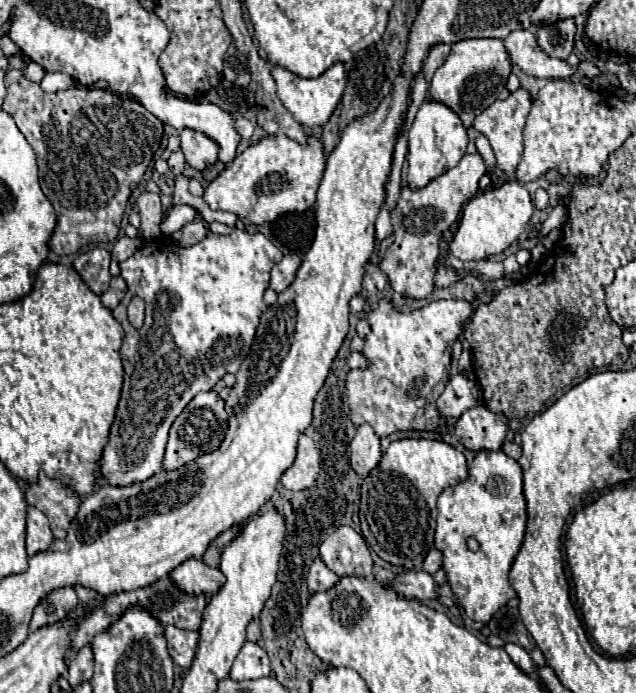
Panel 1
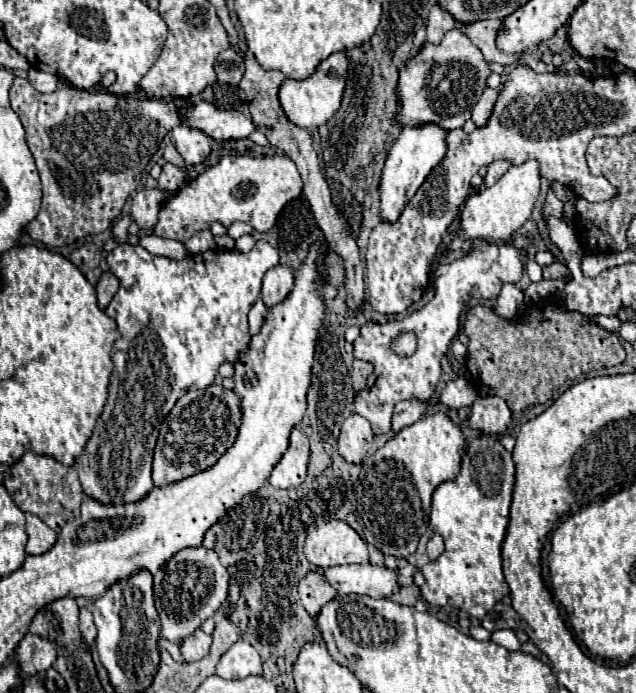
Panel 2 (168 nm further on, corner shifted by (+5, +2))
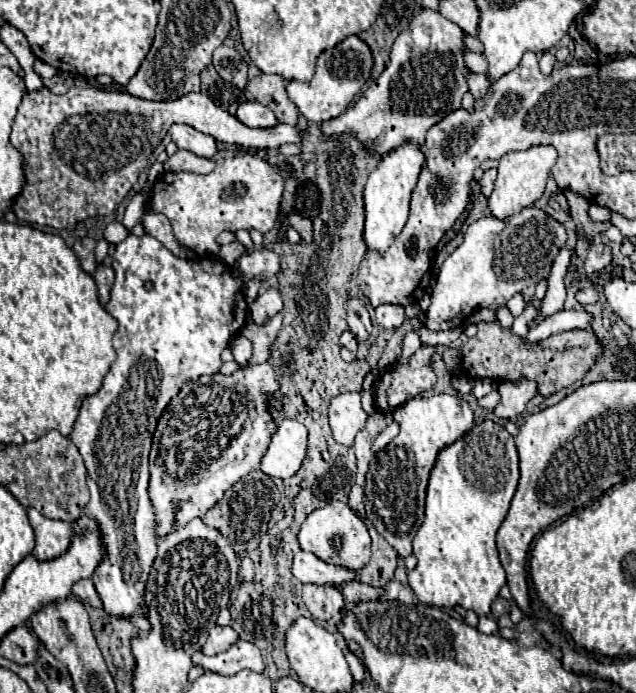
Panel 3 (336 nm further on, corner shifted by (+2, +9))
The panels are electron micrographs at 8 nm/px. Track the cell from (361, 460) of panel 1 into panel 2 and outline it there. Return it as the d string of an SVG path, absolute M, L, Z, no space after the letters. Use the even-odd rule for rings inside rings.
M357 413L349 415L341 425L341 433L337 441L337 449L341 457L349 463L361 465L361 459L367 455L371 443L373 443L373 431L369 421Z

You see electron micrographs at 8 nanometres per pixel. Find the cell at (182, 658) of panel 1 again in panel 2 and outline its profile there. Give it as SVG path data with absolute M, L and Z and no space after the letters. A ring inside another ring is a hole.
M195 631L187 641L183 641L181 653L185 661L199 661L209 655L209 647L211 647L211 635L203 631Z

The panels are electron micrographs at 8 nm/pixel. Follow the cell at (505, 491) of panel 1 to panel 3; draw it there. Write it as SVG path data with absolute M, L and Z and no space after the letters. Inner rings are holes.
M490 418L476 424L458 442L438 454L428 482L426 516L414 538L412 554L418 558L418 566L408 572L408 582L422 604L438 608L462 606L464 610L472 610L478 616L490 614L492 602L506 584L506 572L496 550L496 532L508 514L510 500L518 486L518 476L518 452L514 438L504 430L504 426Z

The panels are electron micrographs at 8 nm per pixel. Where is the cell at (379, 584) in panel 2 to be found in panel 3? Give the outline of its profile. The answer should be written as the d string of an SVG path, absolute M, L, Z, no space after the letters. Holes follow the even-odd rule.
M298 552L294 556L294 566L292 566L294 576L300 582L312 582L312 584L332 584L332 586L342 586L358 578L356 570L346 570L344 566L334 566L330 562L322 562L318 556L310 552Z

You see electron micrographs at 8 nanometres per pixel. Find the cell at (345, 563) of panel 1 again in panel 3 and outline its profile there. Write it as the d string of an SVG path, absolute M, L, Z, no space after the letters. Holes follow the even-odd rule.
M330 502L324 508L314 510L304 520L298 532L298 540L300 540L302 550L314 552L318 558L332 564L346 566L346 568L360 570L370 558L370 534L366 530L366 524L344 502Z

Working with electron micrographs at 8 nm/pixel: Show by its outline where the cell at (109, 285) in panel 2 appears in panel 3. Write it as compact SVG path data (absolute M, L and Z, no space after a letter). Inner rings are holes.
M98 266L96 272L92 274L96 284L98 284L98 298L100 298L100 304L106 306L106 302L110 300L110 288L114 284L114 270L110 266Z

